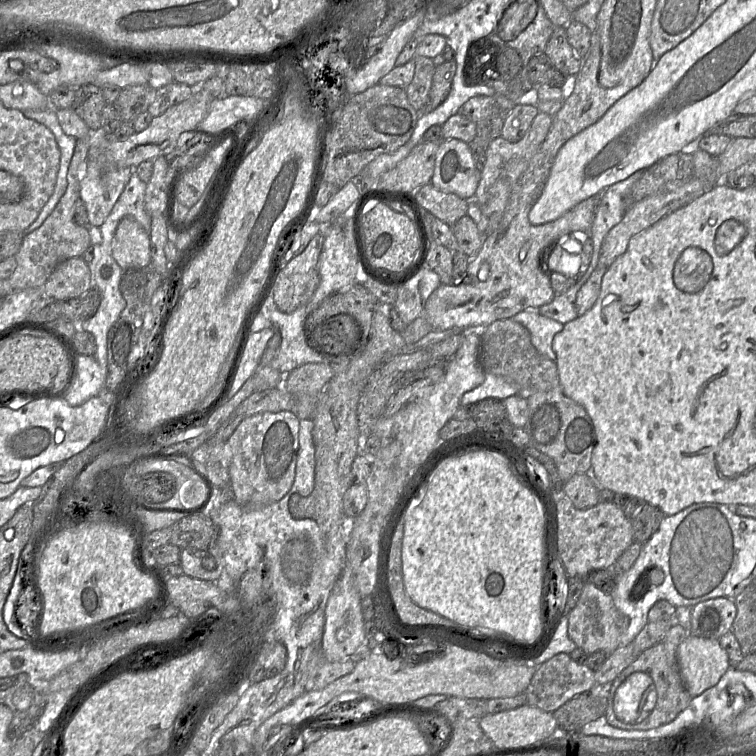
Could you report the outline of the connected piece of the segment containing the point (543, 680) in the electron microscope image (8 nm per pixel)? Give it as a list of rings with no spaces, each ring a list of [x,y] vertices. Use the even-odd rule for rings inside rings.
[[[558,653],[538,666],[525,689],[527,704],[553,713],[575,695],[595,685],[595,671],[575,662],[569,654]]]

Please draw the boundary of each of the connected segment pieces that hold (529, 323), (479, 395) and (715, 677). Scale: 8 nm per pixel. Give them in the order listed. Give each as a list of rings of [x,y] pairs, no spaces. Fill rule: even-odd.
[[[539,309],[523,310],[512,319],[522,324],[529,331],[531,342],[540,354],[556,361],[552,342],[554,336],[563,330],[564,324],[543,316]]]
[[[485,373],[484,381],[478,387],[466,392],[460,401],[461,406],[470,406],[484,399],[505,400],[517,395],[518,388],[509,381],[492,373]]]
[[[692,634],[679,644],[676,658],[683,683],[691,697],[715,686],[731,667],[717,639]]]

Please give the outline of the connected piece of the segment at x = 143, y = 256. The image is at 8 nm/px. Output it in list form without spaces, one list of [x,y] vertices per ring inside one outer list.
[[[127,215],[121,219],[112,241],[112,254],[123,269],[144,268],[151,262],[150,235]]]

